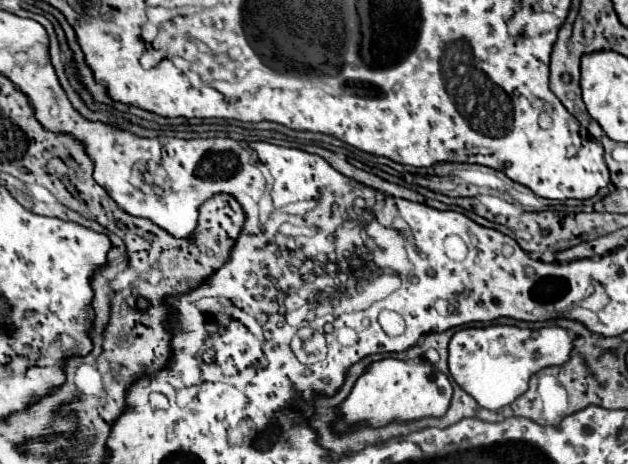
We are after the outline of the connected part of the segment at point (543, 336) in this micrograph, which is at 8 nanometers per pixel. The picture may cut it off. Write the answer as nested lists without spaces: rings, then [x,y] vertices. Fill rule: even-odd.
[[[513,325],[467,327],[467,329],[457,331],[449,343],[449,371],[451,371],[451,377],[457,381],[457,385],[463,391],[467,391],[481,407],[501,409],[501,407],[513,403],[517,397],[521,397],[527,391],[531,375],[535,375],[543,367],[567,363],[571,359],[571,351],[573,351],[573,337],[563,327],[543,327],[539,331],[519,329]],[[533,353],[539,353],[541,357],[537,361],[533,361]]]

